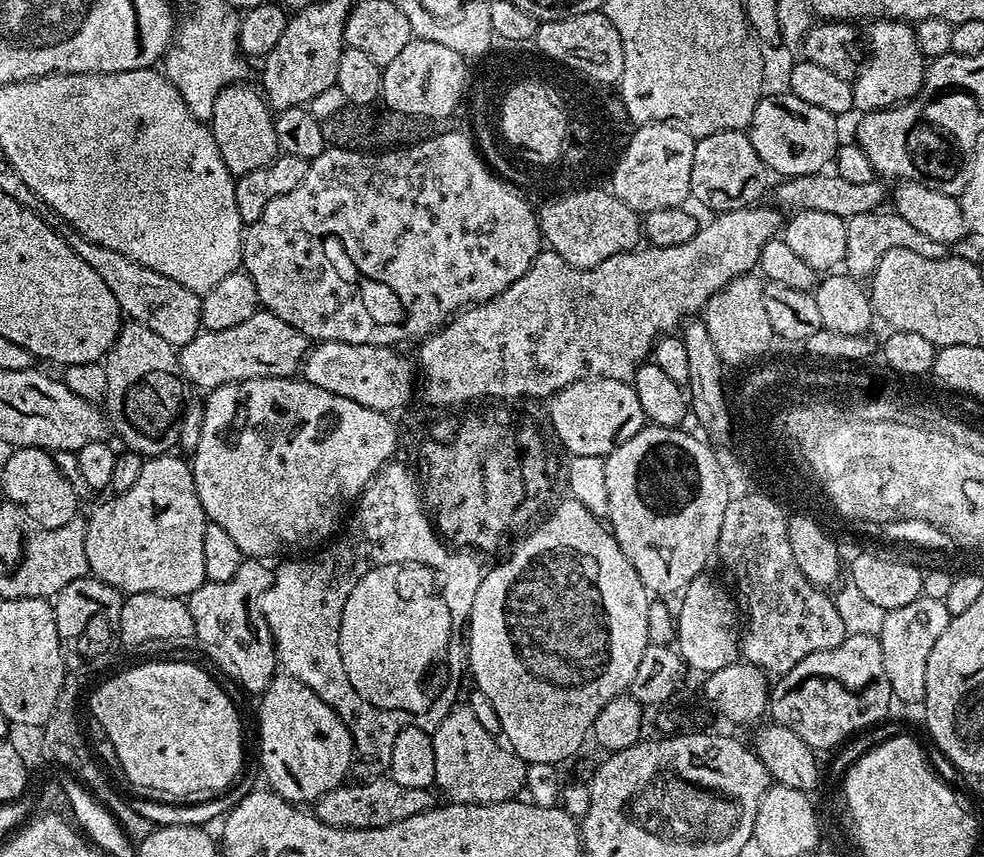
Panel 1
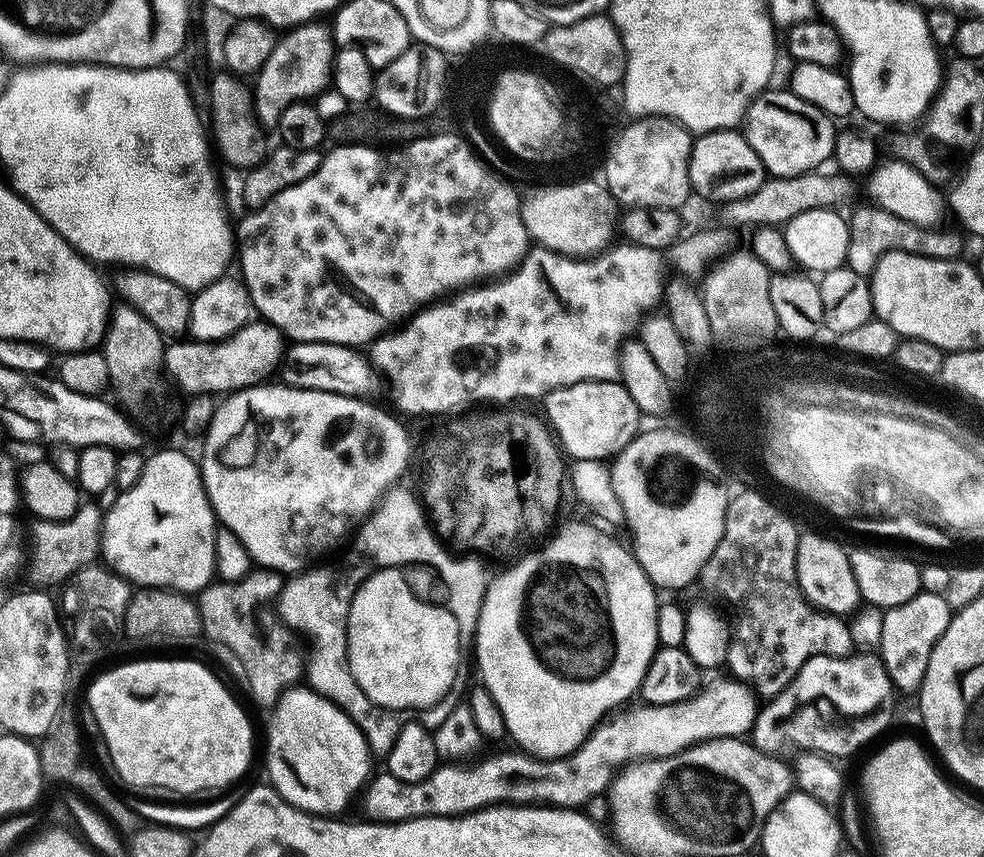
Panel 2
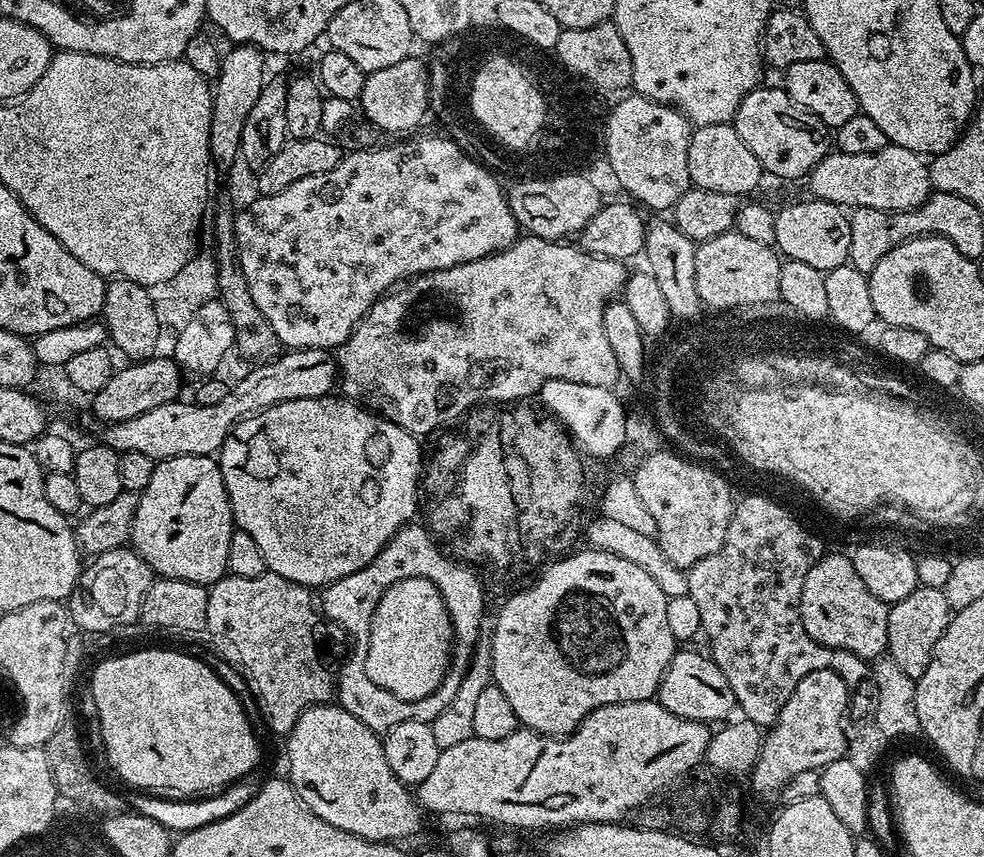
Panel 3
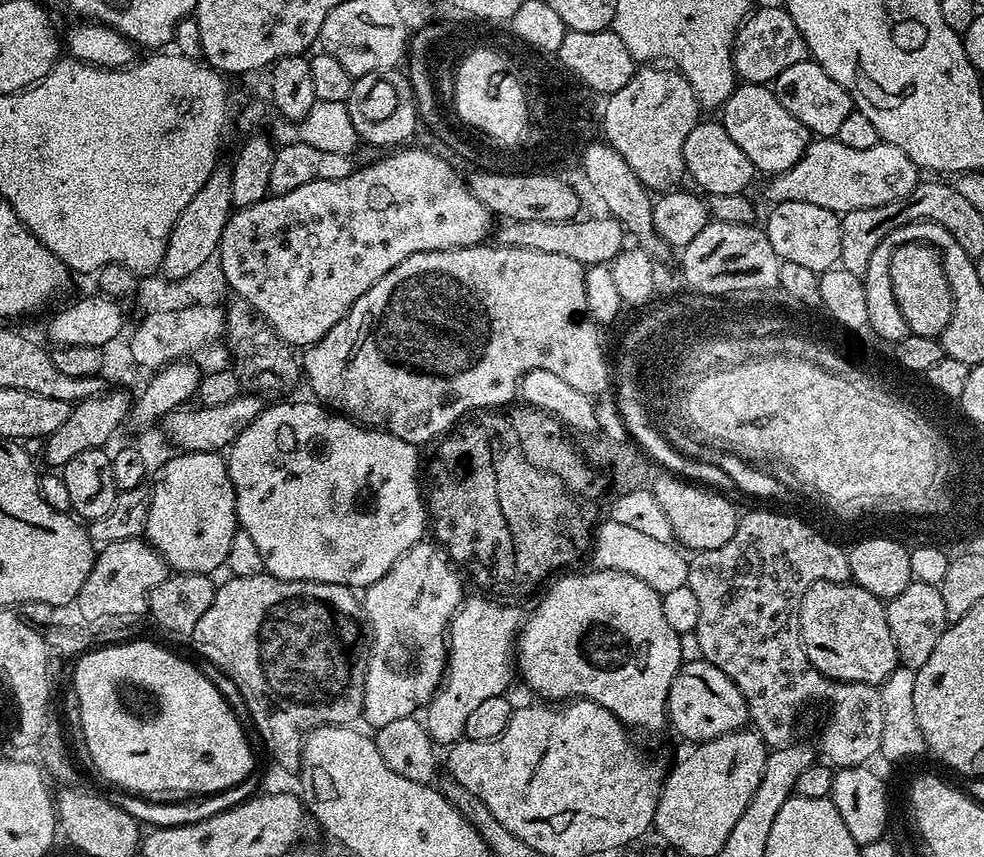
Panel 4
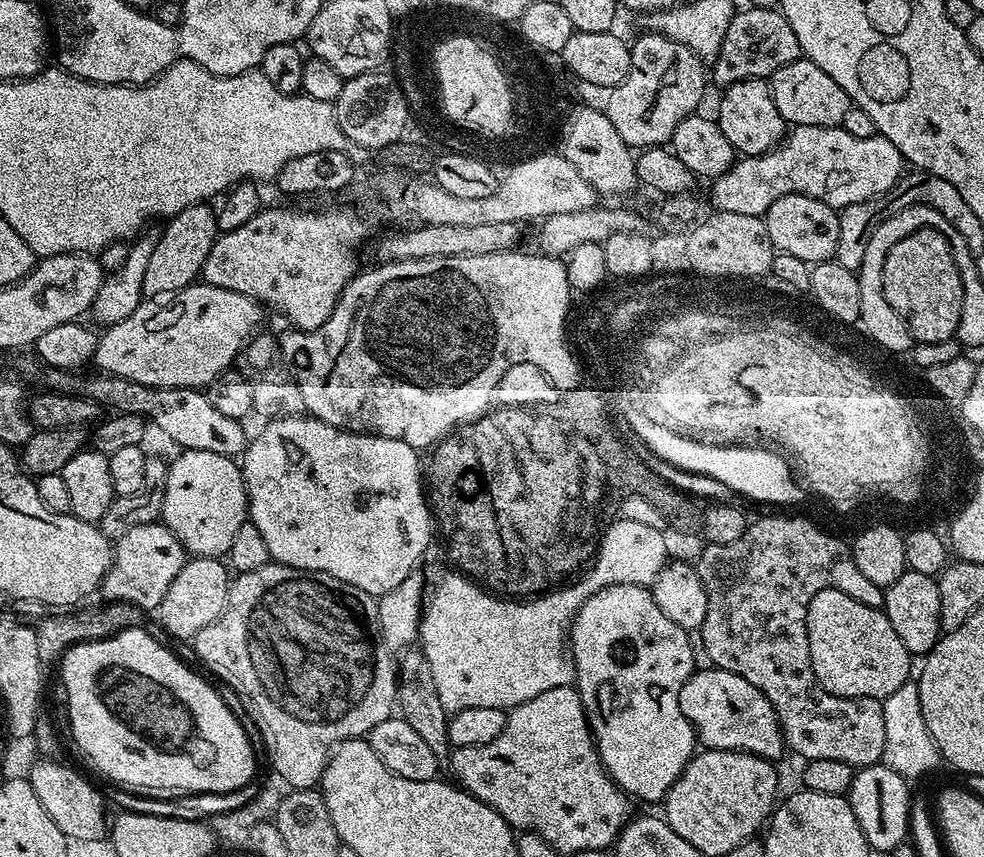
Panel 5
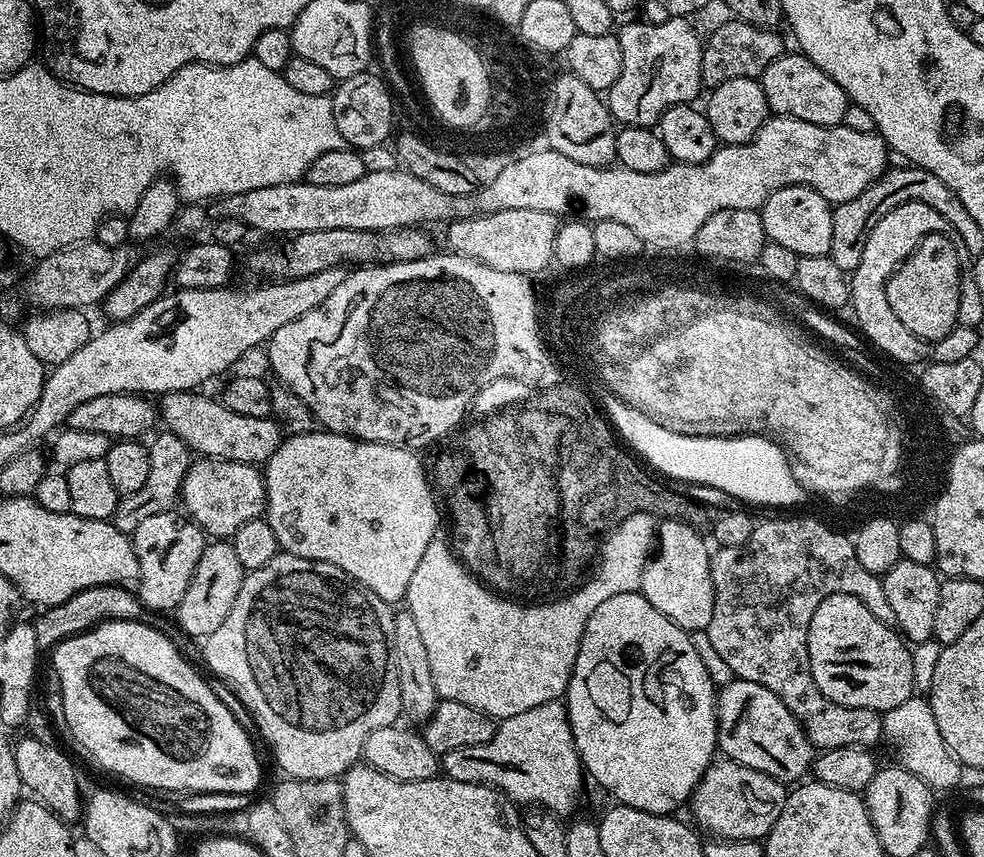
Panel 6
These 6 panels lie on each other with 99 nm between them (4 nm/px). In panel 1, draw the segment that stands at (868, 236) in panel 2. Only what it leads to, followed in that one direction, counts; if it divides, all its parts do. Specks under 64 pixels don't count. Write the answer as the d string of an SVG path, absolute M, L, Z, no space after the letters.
M877 210L870 214L854 214L854 218L846 221L846 254L843 267L847 275L857 278L871 278L876 273L878 262L882 262L882 254L889 250L914 250L914 254L922 254L922 258L942 258L949 255L949 245L934 242L922 230L910 226L906 218L902 218L895 210Z

